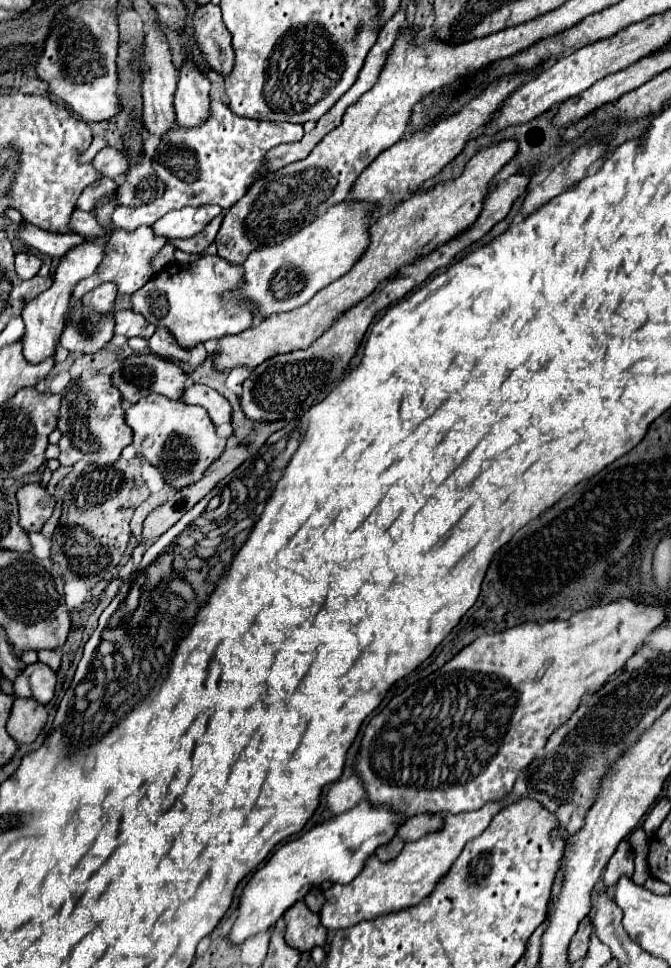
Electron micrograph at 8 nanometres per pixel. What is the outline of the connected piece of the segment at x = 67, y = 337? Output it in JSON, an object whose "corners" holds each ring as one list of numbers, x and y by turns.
{"corners":[[76,303,70,313,66,327,60,335,60,345,70,353,96,353,100,351,114,335,114,313,94,313]]}

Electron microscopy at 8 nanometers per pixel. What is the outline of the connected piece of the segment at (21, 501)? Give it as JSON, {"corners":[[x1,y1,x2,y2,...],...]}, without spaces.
{"corners":[[28,483,18,489,18,505,20,505,20,527,28,533,36,533,42,529,44,521,52,515,54,497,40,483]]}

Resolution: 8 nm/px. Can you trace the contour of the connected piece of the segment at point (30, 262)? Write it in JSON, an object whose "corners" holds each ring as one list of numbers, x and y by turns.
{"corners":[[30,253,16,255,16,273,20,279,32,279,38,273,40,265,42,265,42,261,38,255,30,255]]}

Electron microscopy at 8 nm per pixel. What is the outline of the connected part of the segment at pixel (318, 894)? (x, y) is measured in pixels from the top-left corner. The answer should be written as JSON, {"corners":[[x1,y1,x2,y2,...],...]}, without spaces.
{"corners":[[312,889,312,891,304,897,304,903,308,905,308,909,310,909,310,911,318,913,318,911,320,911,320,907,324,905,324,895,322,895,322,891,320,891,320,889]]}

